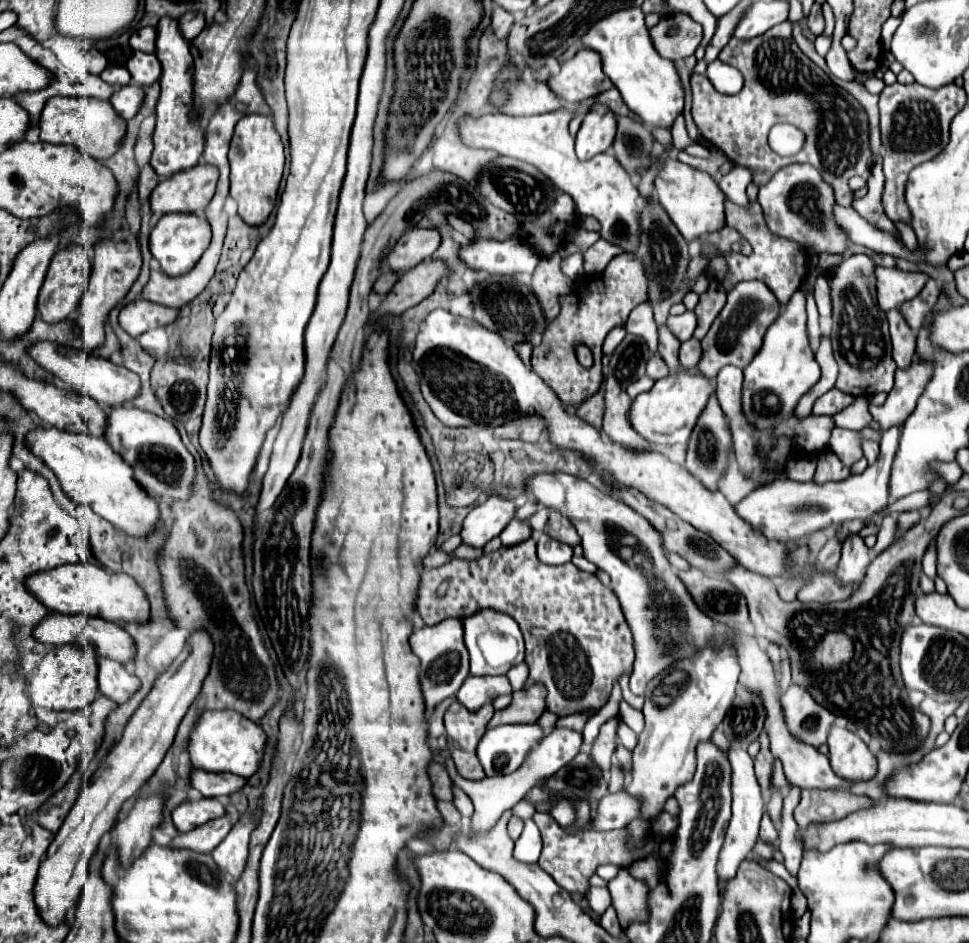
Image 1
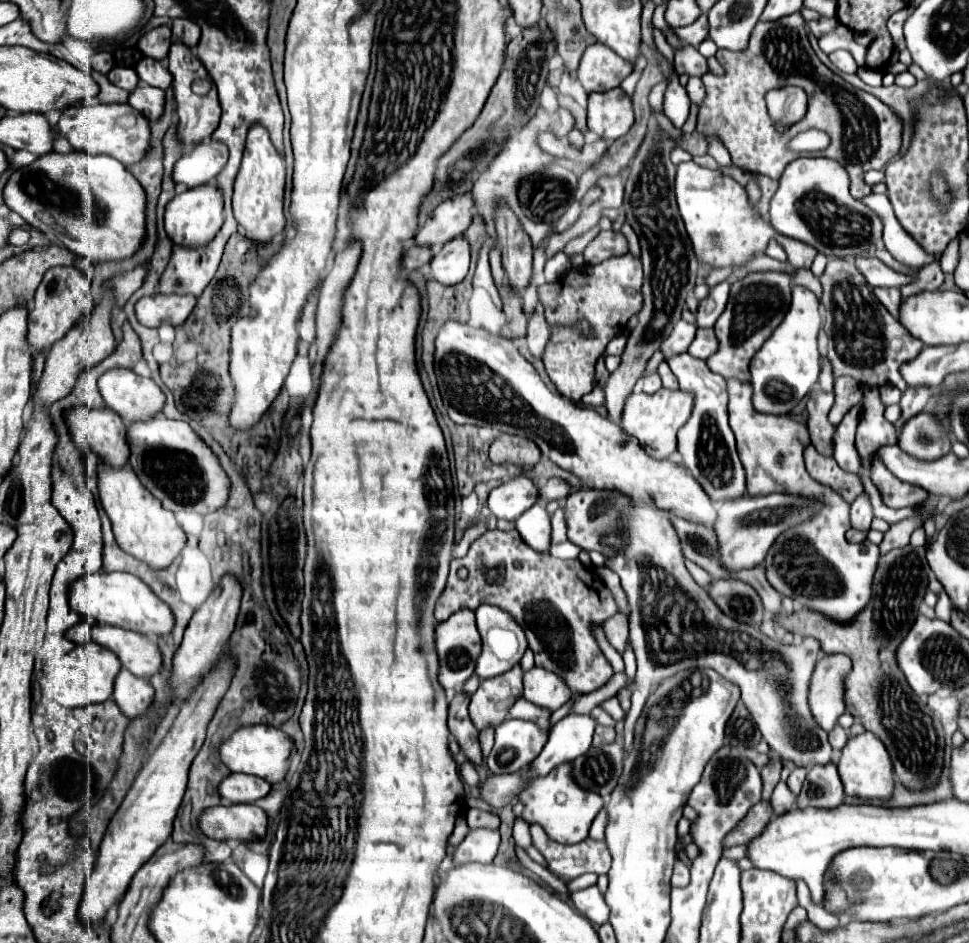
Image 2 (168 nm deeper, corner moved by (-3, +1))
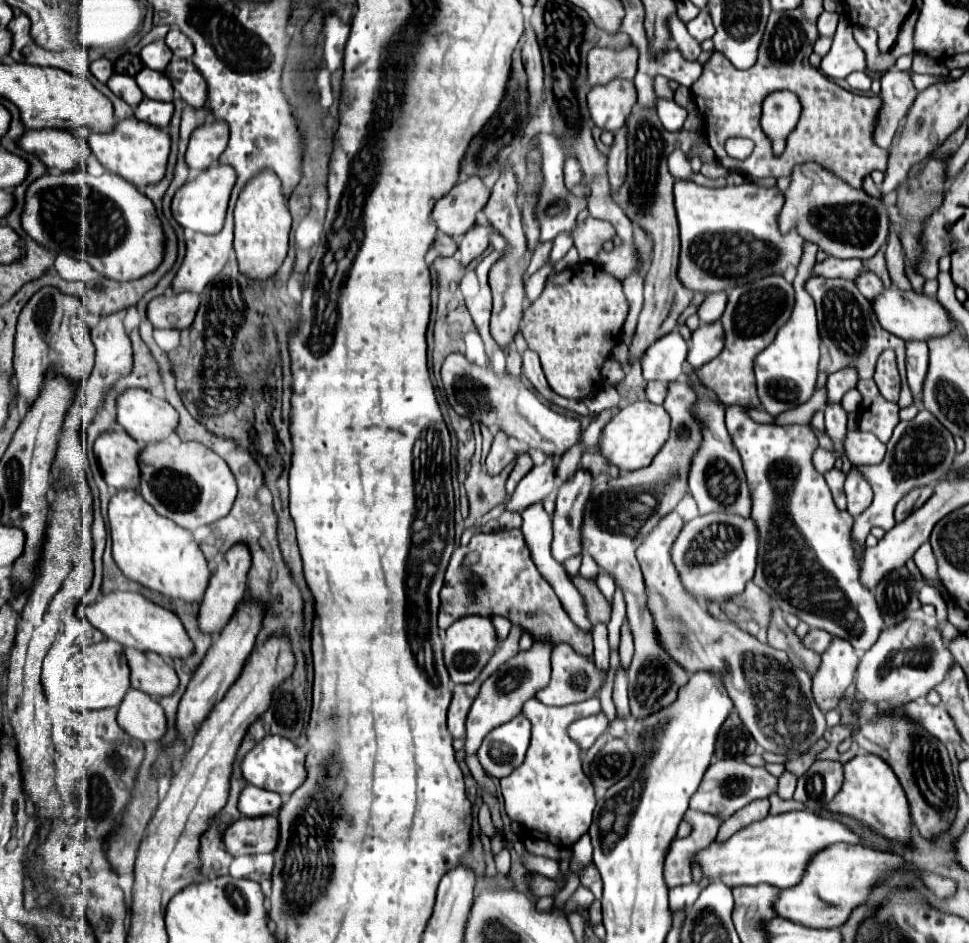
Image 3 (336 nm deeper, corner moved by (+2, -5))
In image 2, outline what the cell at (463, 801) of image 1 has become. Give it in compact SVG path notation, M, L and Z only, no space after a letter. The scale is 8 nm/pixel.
M477 808L469 809L465 818L467 825L471 829L486 827L497 830L501 824L501 820L498 816Z

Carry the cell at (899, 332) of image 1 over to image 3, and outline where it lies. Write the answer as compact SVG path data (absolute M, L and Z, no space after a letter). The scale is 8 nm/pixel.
M864 272L864 274L856 280L856 286L858 286L858 290L860 290L868 300L874 300L874 298L884 290L882 280L880 280L874 272Z

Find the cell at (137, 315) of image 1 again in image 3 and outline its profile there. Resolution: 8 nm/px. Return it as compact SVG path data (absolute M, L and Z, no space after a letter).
M192 292L164 294L148 304L148 320L154 328L176 328L184 330L192 324L198 310L200 298Z

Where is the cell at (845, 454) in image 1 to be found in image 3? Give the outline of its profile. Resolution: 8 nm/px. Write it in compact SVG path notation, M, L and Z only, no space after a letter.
M858 380L858 392L862 394L860 402L860 420L858 430L872 432L880 442L888 442L898 420L898 404L884 400L880 396L874 380Z

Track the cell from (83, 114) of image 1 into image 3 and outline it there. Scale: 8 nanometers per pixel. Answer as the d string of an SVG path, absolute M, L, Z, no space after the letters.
M128 118L128 120L118 120L110 132L92 132L88 126L80 126L70 132L72 132L72 136L76 136L76 140L86 138L86 134L88 134L88 138L86 138L88 146L90 146L92 154L98 158L98 162L106 170L120 174L122 178L126 178L128 182L132 182L138 188L144 188L148 184L162 180L162 176L166 172L166 162L168 162L168 154L170 154L170 136L168 136L168 132L164 132L152 124L144 124L136 118Z

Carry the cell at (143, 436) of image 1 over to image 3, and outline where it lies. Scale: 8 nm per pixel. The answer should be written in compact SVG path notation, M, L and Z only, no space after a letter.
M156 442L156 444L148 444L140 456L140 494L142 498L164 518L174 520L178 526L186 528L186 530L196 530L198 526L206 526L212 524L220 518L224 518L236 498L236 482L234 476L228 468L228 464L216 456L216 452L212 452L210 448L204 448L204 444L198 442L180 442L178 446L170 444L170 442Z

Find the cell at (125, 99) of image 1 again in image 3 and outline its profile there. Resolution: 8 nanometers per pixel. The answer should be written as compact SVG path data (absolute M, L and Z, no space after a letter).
M142 98L142 102L134 108L134 116L138 120L144 120L156 128L166 128L174 112L172 102L158 102L158 100L148 100Z

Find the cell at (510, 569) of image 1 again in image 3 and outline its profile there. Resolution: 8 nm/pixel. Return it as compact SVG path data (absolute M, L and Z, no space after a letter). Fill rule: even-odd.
M520 530L474 534L468 546L458 548L452 554L444 586L440 590L438 628L446 630L452 622L468 614L504 616L512 622L512 626L530 632L536 642L548 640L552 646L554 642L566 642L576 654L592 656L592 636L584 634L564 612L558 596L552 592L552 586L536 570ZM472 550L480 554L480 562L468 570L460 570L462 558Z

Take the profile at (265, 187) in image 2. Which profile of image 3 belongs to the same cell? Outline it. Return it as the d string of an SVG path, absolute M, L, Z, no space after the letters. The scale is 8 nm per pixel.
M264 168L244 184L234 208L234 250L240 272L246 272L254 280L270 278L286 258L290 226L292 218L280 188L280 178L270 168Z

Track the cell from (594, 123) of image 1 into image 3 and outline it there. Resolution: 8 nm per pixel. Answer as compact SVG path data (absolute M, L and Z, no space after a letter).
M612 80L604 86L594 86L588 92L588 110L594 126L616 132L624 126L636 104L636 88L630 80Z

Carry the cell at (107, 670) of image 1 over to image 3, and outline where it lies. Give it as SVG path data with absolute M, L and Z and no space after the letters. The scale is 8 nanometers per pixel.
M130 688L118 706L118 724L140 742L158 740L166 730L162 706L148 694Z

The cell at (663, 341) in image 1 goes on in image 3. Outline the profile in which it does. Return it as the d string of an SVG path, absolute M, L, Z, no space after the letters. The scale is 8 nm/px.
M694 370L688 372L688 378L690 378L690 388L696 394L692 414L702 428L702 442L696 456L692 456L692 464L688 472L688 488L694 500L698 502L700 514L730 512L730 514L740 514L746 518L750 516L750 492L746 486L746 476L742 470L740 456L724 426L724 406L718 400L718 396L700 382Z

